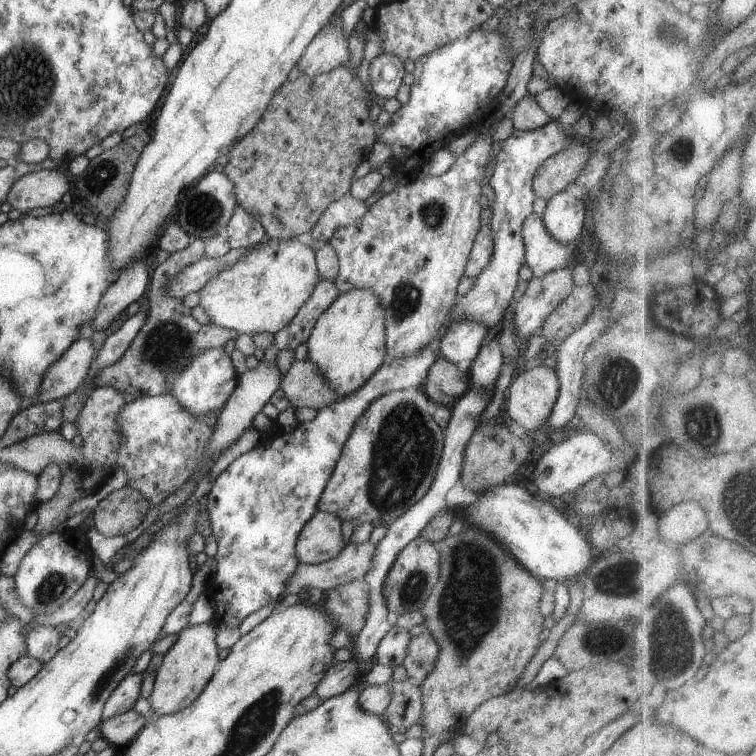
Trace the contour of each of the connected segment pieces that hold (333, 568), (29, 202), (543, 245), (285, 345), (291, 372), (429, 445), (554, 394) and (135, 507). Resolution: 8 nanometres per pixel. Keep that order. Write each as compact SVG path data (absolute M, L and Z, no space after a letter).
M369 540L362 544L346 543L334 560L318 565L300 563L288 580L282 598L288 594L305 596L307 590L318 588L324 592L352 582L362 581L372 566L376 545Z
M38 170L12 184L8 202L25 215L35 208L51 208L68 192L70 184L60 170Z
M530 214L521 230L524 242L525 264L532 270L533 277L542 277L554 270L570 266L573 244L563 244L546 230L538 214Z
M321 279L310 294L310 298L300 306L300 311L292 318L290 324L274 334L272 344L278 348L278 351L294 351L301 344L306 343L314 329L314 324L328 306L332 306L338 295L339 291L332 281Z
M296 359L284 372L279 389L282 389L291 406L296 409L309 407L320 411L339 400L338 392L330 388L318 366L308 360Z
M418 388L394 390L393 392L384 394L384 396L380 396L377 400L374 400L374 402L368 406L368 409L364 414L360 414L360 418L354 422L354 428L352 428L352 432L350 432L350 436L348 436L348 440L346 440L346 443L344 444L340 459L321 496L317 510L328 512L328 514L334 514L336 518L340 518L342 521L352 520L354 527L360 526L360 524L364 524L364 522L368 522L368 524L372 524L375 528L386 527L394 522L396 518L400 518L402 514L406 514L406 510L410 510L410 508L426 494L426 490L428 490L430 484L434 482L434 474L436 474L436 468L438 467L438 462L440 462L440 454L442 454L442 448L444 447L444 440L442 440L444 437L444 429L440 428L440 426L434 422L433 418L433 413L438 407L438 405L430 401L425 396L425 393L422 392L422 390L418 390Z
M540 365L511 380L506 392L506 416L526 432L544 426L559 396L559 381L554 369Z
M130 486L114 490L96 506L96 535L108 538L126 536L142 524L152 506L138 490L133 490Z

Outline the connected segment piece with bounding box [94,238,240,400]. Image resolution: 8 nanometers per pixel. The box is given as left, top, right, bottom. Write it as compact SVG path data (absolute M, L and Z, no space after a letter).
M194 238L188 246L182 248L182 250L178 250L178 252L170 254L170 258L168 258L166 262L162 262L162 264L158 264L158 266L154 268L152 281L148 286L148 304L150 305L150 310L147 312L144 326L142 326L136 338L132 340L130 347L124 352L124 356L122 356L118 362L110 364L108 368L104 368L104 370L100 370L100 372L96 374L96 378L94 378L95 387L112 386L112 388L118 390L120 394L126 394L130 400L143 398L144 396L164 395L168 392L168 386L170 386L170 384L168 384L168 378L172 378L178 370L182 370L194 356L198 356L198 354L200 354L202 350L206 350L206 348L223 348L228 340L238 338L240 334L237 334L236 330L220 328L214 326L212 323L208 324L208 326L202 326L202 324L192 316L191 309L188 308L188 306L184 306L183 300L180 300L180 298L172 298L172 296L166 294L170 280L172 280L184 266L190 266L190 264L198 262L198 260L201 260L203 257L205 257L205 241L200 238Z

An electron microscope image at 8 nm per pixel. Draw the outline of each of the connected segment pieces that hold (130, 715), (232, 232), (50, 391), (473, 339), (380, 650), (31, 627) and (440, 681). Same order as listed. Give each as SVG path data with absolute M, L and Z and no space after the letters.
M130 710L120 716L108 718L101 722L101 737L108 741L112 748L122 751L145 728L148 719Z
M240 204L234 208L234 214L228 220L224 236L230 249L248 248L267 238L264 226L252 214L248 214Z
M82 338L74 342L58 362L54 362L40 384L38 403L48 403L70 396L88 376L90 364L94 361L92 338Z
M452 322L440 338L441 356L456 365L476 360L488 332L480 322Z
M395 625L378 644L375 653L376 662L392 668L402 665L408 654L410 640L412 637L409 632Z
M34 620L28 622L23 628L28 628L26 638L26 652L30 658L36 658L42 663L48 663L58 652L60 648L60 638L62 634L58 633L54 626L40 626Z
M467 524L467 526L458 534L446 536L438 544L440 554L440 577L438 582L434 584L432 592L428 596L423 607L420 609L426 628L432 632L432 636L436 640L439 647L439 654L434 664L434 670L424 678L419 684L419 688L422 694L422 705L423 705L423 727L424 733L434 734L441 731L456 730L460 732L464 727L464 723L467 721L468 716L476 711L476 708L480 704L484 704L486 700L502 696L510 691L516 683L519 681L520 674L524 672L526 665L532 660L534 655L538 652L541 646L540 633L544 630L543 622L545 617L540 612L540 600L543 594L542 581L535 578L530 572L527 572L517 561L510 550L504 546L504 544L498 543L498 538L494 538L490 532L484 532L482 528L474 526L474 524Z

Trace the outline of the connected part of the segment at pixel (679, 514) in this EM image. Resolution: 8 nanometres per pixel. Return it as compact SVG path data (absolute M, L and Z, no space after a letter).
M690 500L674 506L662 518L663 540L674 540L678 544L692 542L710 530L708 512L700 506L700 502Z

